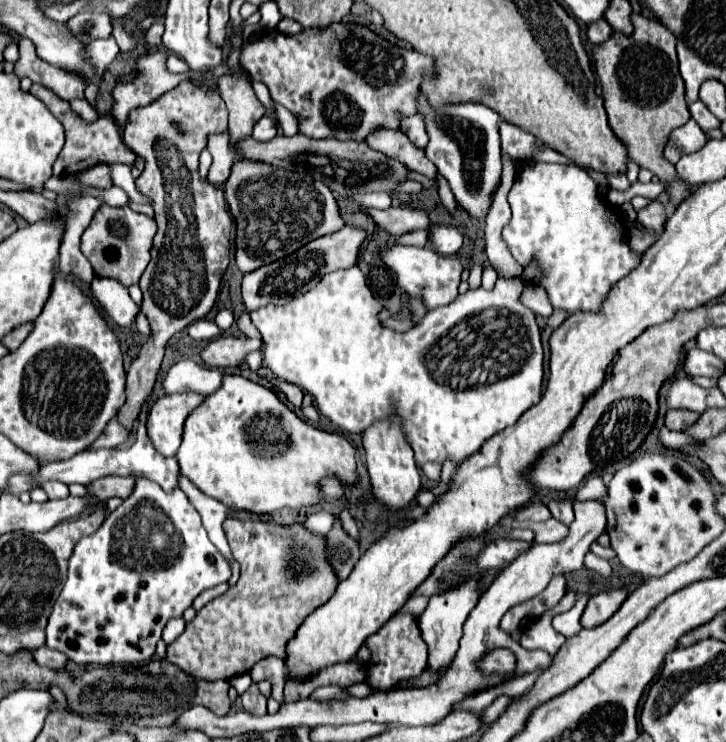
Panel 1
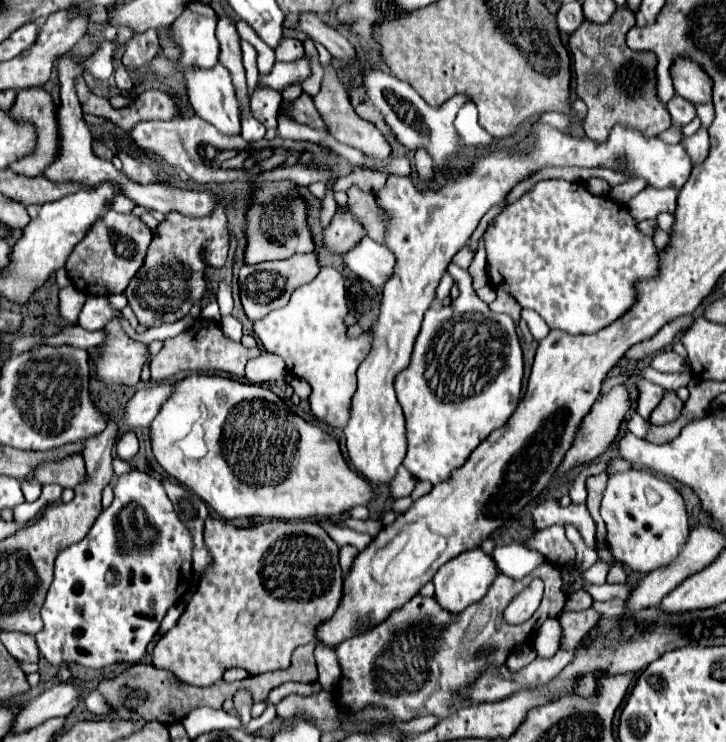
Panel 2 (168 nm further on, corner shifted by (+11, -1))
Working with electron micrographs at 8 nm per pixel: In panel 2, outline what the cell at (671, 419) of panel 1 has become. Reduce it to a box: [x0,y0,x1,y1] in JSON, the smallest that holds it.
[649,390,683,424]

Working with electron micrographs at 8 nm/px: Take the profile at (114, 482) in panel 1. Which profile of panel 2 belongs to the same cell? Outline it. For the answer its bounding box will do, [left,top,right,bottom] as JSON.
[31,454,85,488]

